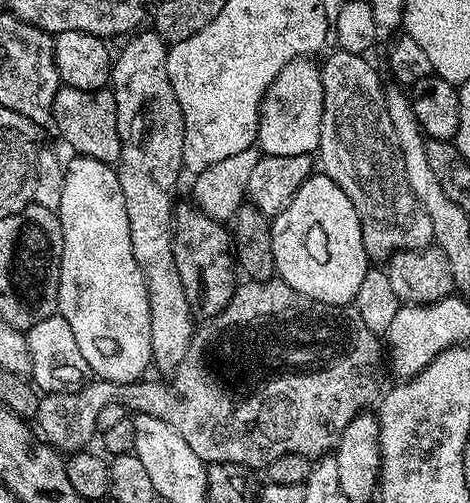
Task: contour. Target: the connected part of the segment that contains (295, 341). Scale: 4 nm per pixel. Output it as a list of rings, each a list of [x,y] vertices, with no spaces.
[[[277,276],[270,277],[261,284],[247,285],[239,285],[235,289],[232,300],[221,314],[203,321],[195,329],[194,338],[190,341],[190,347],[184,360],[178,362],[178,367],[169,375],[170,382],[137,381],[132,386],[134,394],[124,398],[124,405],[127,411],[156,416],[160,420],[172,424],[172,428],[176,428],[176,432],[180,432],[180,436],[184,436],[188,448],[192,448],[192,452],[196,452],[196,456],[200,456],[200,460],[207,464],[231,462],[243,468],[251,468],[250,466],[265,468],[268,464],[272,464],[272,460],[276,460],[276,456],[284,456],[285,454],[303,454],[305,458],[311,460],[317,459],[319,456],[329,455],[342,439],[344,428],[348,428],[348,424],[356,415],[369,411],[379,401],[380,395],[383,393],[383,343],[380,341],[379,335],[374,334],[372,328],[368,328],[368,324],[364,324],[364,320],[360,320],[360,312],[354,309],[353,305],[329,306],[323,302],[317,302],[300,292],[296,292],[296,288],[292,288]]]

